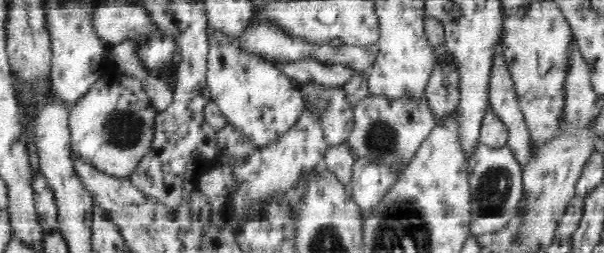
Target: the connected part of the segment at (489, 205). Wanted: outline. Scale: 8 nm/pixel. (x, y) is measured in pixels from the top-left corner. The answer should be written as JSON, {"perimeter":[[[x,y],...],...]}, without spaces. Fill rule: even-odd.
{"perimeter":[[[479,142],[475,153],[466,160],[465,169],[471,188],[471,235],[498,233],[498,230],[516,222],[524,193],[523,165],[516,160],[508,144],[502,149],[490,149]]]}

